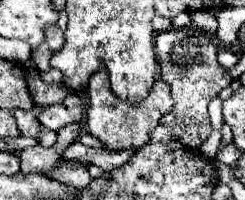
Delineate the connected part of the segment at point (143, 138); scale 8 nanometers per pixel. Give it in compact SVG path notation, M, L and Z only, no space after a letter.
M101 66L89 80L87 86L89 94L89 106L87 106L87 128L89 134L99 138L107 148L111 150L123 150L123 148L141 148L149 142L149 134L159 126L159 120L163 114L167 114L173 108L173 98L169 92L169 86L163 80L155 80L151 86L147 98L139 100L137 104L123 102L117 98L109 84L109 72L105 66Z

